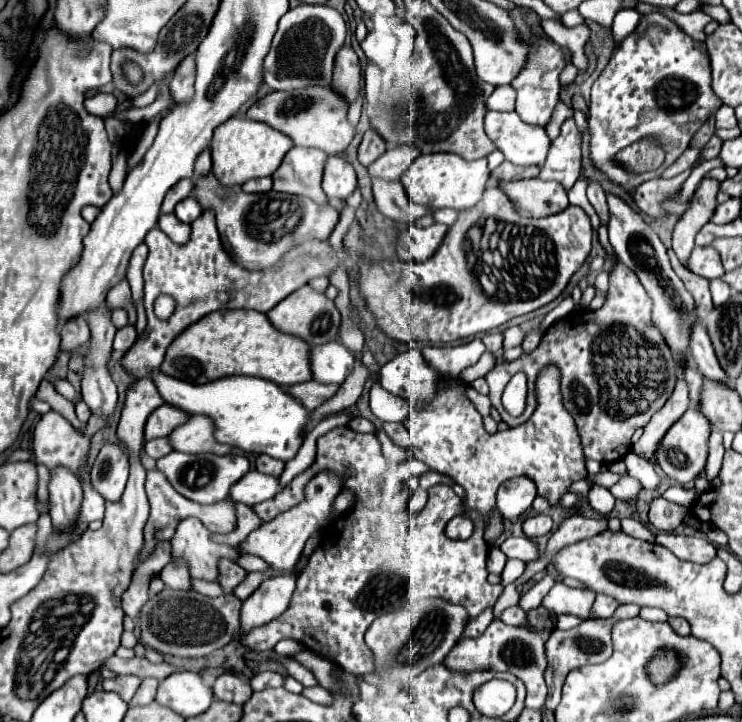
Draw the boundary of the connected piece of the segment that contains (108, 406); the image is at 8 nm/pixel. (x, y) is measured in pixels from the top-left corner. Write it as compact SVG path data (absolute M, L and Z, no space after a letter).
M100 306L94 312L88 312L86 320L88 320L88 326L92 330L92 340L90 340L90 346L86 350L86 374L82 378L82 400L90 406L90 410L94 414L110 416L116 410L118 392L116 392L116 384L112 382L112 378L106 370L106 362L108 362L110 352L112 352L112 340L114 340L114 334L116 334L116 326L112 324L110 312L106 310L106 306Z

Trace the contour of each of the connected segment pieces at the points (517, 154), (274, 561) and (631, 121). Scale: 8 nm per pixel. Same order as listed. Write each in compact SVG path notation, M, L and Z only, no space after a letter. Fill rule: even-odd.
M516 112L486 114L486 134L496 148L516 166L544 166L550 138L544 128L526 124Z
M322 472L322 474L314 476L306 488L306 500L302 504L294 506L292 510L282 512L268 524L262 524L254 532L250 532L248 540L244 540L244 544L238 544L240 552L262 556L266 560L268 568L272 568L272 570L292 570L296 566L298 558L302 556L304 544L310 538L310 534L330 522L332 504L334 504L334 498L340 494L340 490L342 490L342 482L338 480L336 474Z
M662 12L642 14L638 28L614 48L608 66L592 84L588 118L592 166L626 192L632 192L646 180L660 178L660 172L680 158L698 128L722 106L712 92L710 72L710 56L704 42L690 38ZM644 138L654 138L666 154L658 170L630 174L614 166L612 156L618 150Z

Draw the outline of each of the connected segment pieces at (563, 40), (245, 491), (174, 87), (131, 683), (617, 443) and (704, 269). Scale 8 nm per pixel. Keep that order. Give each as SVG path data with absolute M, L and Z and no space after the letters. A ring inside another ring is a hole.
M542 20L544 24L544 32L560 46L568 48L572 58L570 62L580 70L580 72L586 72L588 70L588 58L586 58L586 52L584 52L584 46L590 38L590 28L586 22L582 22L580 26L576 28L566 28L562 24L558 24L556 20Z
M252 470L232 486L230 500L242 502L246 506L254 506L254 504L260 504L264 500L274 498L280 490L282 488L278 484L278 478Z
M190 54L190 56L186 56L186 60L180 62L180 66L176 68L174 78L170 82L174 102L188 102L192 98L194 78L196 78L196 58L194 58L194 54Z
M116 676L112 680L104 680L104 688L114 688L114 692L118 692L124 702L130 702L130 698L138 690L140 682L142 680L136 676Z
M616 264L616 268L610 274L608 300L600 310L570 312L566 318L560 318L546 330L546 334L542 336L536 350L532 350L530 354L522 354L520 358L516 358L512 362L496 364L484 376L490 386L488 396L492 400L492 406L500 412L502 420L510 426L520 426L522 422L527 422L537 406L535 381L538 372L540 372L540 368L552 364L562 372L562 400L564 400L566 410L572 414L572 418L576 422L580 442L584 448L584 456L598 460L602 464L612 464L616 460L622 460L632 446L630 438L632 438L634 430L648 424L652 414L658 412L666 404L666 400L670 398L674 384L676 384L676 364L674 364L672 352L670 352L668 344L662 340L660 332L656 332L650 310L652 310L652 300L644 292L644 286L640 284L640 280L636 280L636 274L632 274L630 268L624 268L624 264ZM520 370L527 376L527 405L522 416L512 418L504 410L500 396L502 396L502 390L506 388L508 380Z
M696 246L696 248L692 250L688 268L690 268L692 272L708 278L708 280L720 278L720 276L724 274L720 254L718 254L712 246Z

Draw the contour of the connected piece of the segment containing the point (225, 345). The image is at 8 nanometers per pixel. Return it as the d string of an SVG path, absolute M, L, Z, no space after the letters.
M220 310L192 324L188 332L182 332L168 346L160 372L190 384L206 384L224 376L246 374L266 378L286 388L312 380L308 354L310 346L304 340L272 328L266 314L256 310Z

